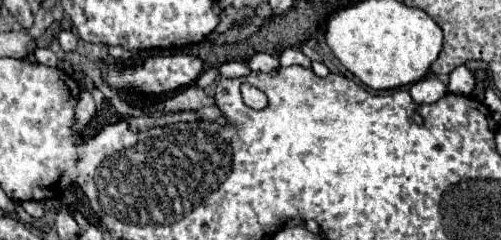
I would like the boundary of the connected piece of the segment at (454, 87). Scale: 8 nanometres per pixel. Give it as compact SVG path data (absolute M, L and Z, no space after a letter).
M458 66L454 72L450 72L450 82L448 82L448 92L452 94L462 94L468 96L474 90L474 76L466 66Z

